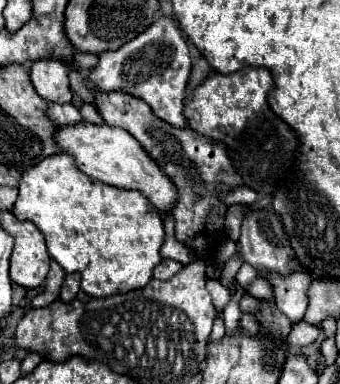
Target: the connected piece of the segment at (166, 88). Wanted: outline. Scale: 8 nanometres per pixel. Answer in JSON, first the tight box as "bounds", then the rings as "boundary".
{"bounds":[88,16,190,128],"boundary":[[[160,16],[136,40],[124,44],[116,52],[100,54],[100,62],[96,68],[90,70],[88,80],[94,86],[94,90],[100,92],[122,90],[136,98],[144,98],[144,102],[160,120],[176,128],[184,128],[186,120],[182,116],[182,106],[184,106],[184,90],[188,74],[190,74],[188,44],[176,22],[168,16]]]}

